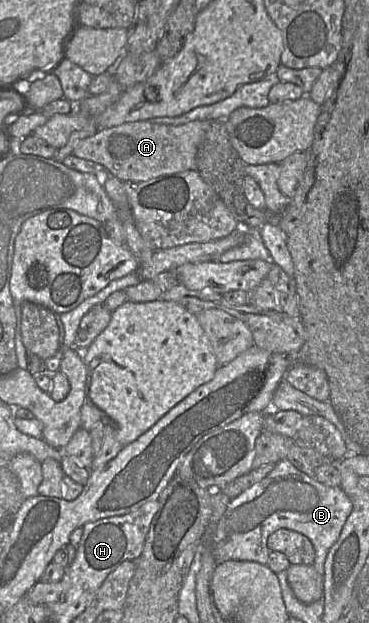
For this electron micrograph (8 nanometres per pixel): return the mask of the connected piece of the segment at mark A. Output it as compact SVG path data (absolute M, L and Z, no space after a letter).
M196 120L171 126L150 121L128 122L98 130L93 136L79 141L72 155L102 165L122 182L141 182L159 176L196 169L196 154L211 121Z

